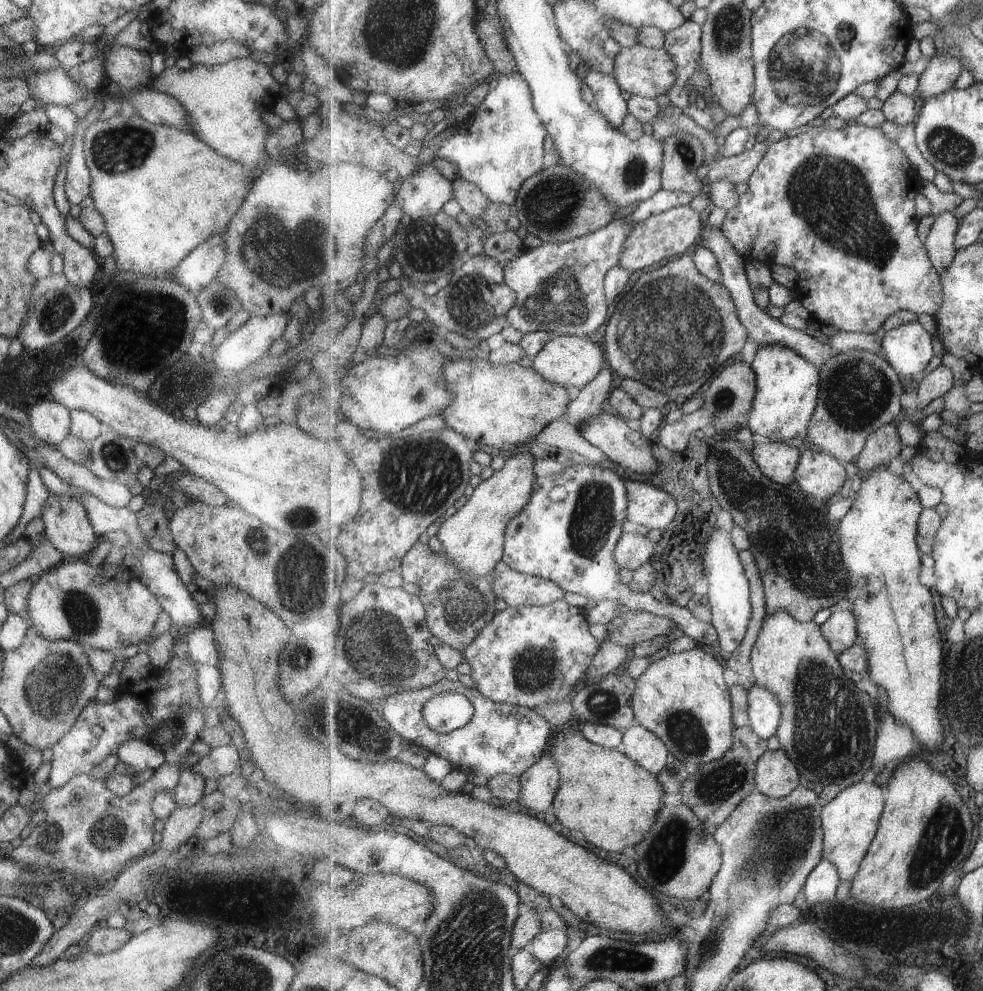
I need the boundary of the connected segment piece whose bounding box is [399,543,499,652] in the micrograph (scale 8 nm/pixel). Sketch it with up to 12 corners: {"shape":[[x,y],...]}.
{"shape":[[418,543],[400,569],[439,643],[464,652],[497,614],[473,576]]}

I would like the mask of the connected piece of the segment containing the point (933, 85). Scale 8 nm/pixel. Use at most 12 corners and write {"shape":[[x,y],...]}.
{"shape":[[933,57],[920,75],[920,104],[953,89],[964,67]]}

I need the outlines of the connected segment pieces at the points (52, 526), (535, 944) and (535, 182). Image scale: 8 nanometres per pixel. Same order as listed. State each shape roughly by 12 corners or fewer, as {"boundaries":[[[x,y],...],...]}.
{"boundaries":[[[48,492],[43,536],[80,559],[98,540],[80,498]],[[566,930],[541,931],[526,947],[543,965],[556,964]],[[561,161],[513,207],[542,243],[595,233],[613,202]]]}

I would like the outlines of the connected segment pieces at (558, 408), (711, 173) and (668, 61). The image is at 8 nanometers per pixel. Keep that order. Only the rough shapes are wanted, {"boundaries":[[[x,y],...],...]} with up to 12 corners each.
{"boundaries":[[[449,362],[446,426],[507,455],[568,414],[567,387]],[[769,142],[737,156],[713,158],[705,177],[748,184]],[[621,48],[615,79],[631,96],[659,99],[677,82],[665,49]]]}

